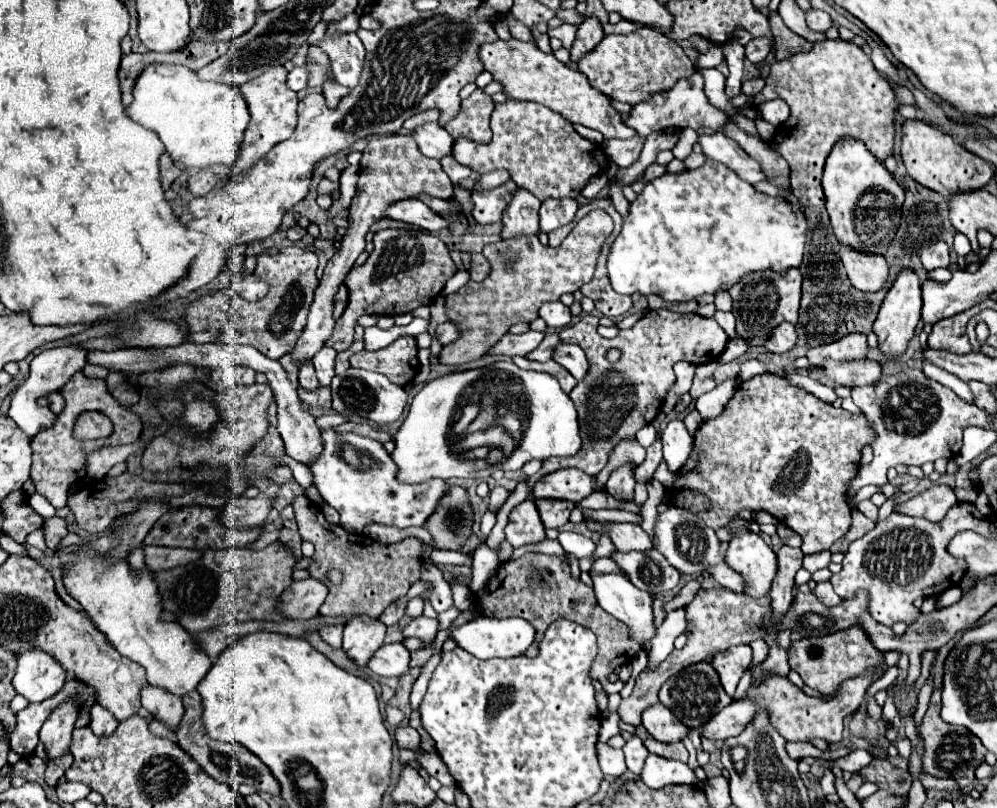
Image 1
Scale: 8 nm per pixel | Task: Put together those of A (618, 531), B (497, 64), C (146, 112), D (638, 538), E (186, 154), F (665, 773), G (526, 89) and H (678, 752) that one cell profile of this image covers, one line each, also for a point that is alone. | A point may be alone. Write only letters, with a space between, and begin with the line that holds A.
A D
B G
C E
F
H

